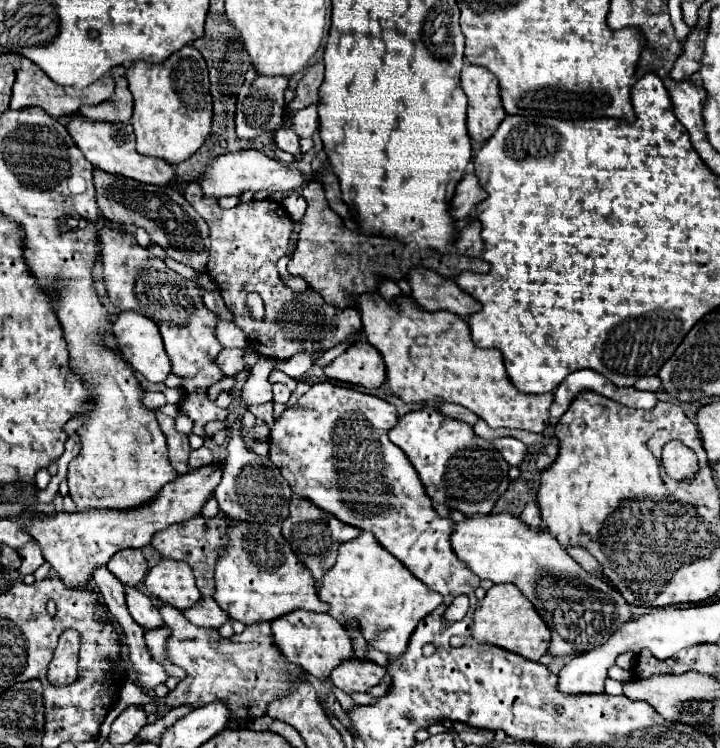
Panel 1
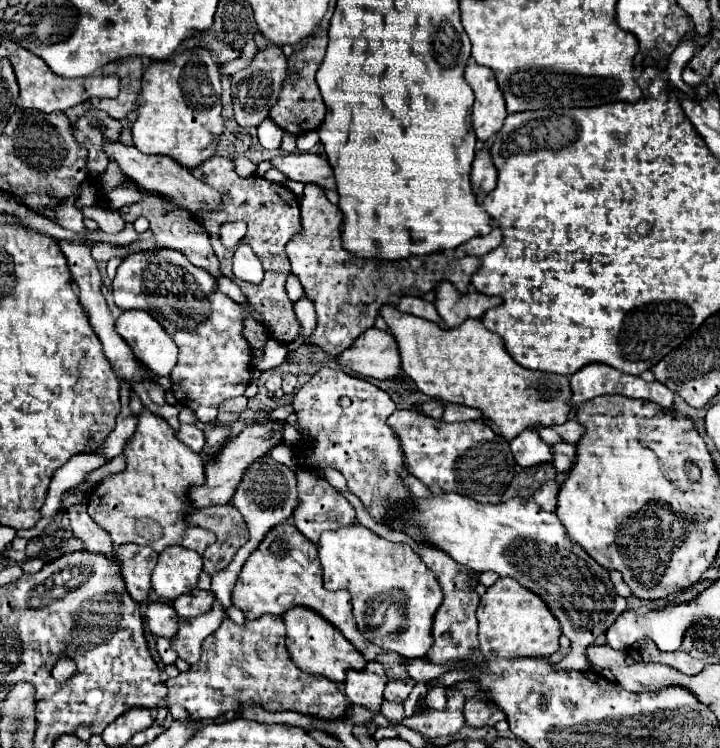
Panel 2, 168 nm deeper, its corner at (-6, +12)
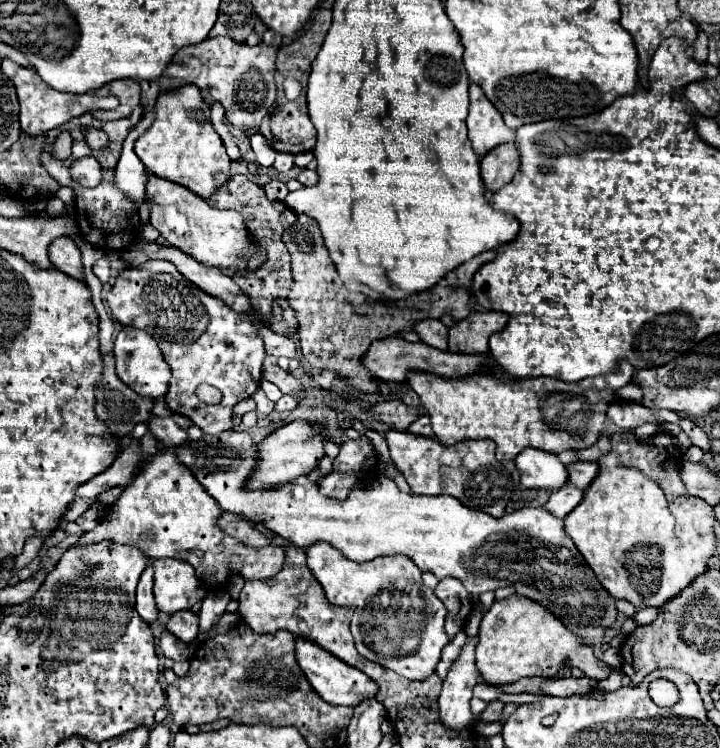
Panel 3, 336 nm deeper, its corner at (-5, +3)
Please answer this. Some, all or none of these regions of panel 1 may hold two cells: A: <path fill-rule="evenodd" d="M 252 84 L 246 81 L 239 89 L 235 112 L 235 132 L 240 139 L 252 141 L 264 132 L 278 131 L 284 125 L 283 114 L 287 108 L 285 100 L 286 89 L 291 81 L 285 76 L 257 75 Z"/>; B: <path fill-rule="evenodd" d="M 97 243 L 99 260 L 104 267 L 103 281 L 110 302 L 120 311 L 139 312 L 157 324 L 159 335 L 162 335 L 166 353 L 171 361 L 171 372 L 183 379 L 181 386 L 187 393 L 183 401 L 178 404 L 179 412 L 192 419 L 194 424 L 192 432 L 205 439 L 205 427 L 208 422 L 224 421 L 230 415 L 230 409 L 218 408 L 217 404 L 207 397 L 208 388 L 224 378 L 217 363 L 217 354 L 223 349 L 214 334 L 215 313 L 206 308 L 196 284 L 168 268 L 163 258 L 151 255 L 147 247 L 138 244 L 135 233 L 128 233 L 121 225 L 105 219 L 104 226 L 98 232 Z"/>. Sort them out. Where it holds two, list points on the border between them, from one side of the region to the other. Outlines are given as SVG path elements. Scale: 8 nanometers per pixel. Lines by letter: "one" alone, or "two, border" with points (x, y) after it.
A: one
B: one

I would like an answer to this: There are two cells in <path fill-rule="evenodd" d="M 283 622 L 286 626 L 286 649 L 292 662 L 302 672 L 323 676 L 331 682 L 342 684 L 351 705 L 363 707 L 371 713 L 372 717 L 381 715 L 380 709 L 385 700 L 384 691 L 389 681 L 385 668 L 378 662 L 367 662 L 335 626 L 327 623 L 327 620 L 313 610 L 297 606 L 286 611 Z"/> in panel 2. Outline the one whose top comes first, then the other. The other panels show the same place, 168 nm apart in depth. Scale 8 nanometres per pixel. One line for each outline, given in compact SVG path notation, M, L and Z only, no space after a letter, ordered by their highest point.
M297 606L286 611L283 616L283 622L286 626L285 645L288 649L292 662L302 670L314 676L323 676L334 683L344 685L347 673L350 670L364 670L367 660L364 656L348 643L348 639L342 636L335 626L327 623L320 614L313 610Z
M367 662L364 670L350 670L347 673L343 690L351 705L363 707L374 717L381 715L388 681L385 668L378 662Z

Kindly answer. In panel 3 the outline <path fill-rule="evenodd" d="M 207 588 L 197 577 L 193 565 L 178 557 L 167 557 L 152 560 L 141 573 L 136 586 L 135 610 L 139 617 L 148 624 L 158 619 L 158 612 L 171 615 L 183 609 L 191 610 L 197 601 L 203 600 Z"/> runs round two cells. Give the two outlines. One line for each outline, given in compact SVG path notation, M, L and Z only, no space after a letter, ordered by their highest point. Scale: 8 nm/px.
M171 556L152 560L151 564L154 569L152 590L158 612L171 615L183 609L191 610L208 593L188 561Z
M151 563L145 567L141 573L136 586L135 610L139 617L148 624L152 624L158 619L158 610L154 600L154 569Z

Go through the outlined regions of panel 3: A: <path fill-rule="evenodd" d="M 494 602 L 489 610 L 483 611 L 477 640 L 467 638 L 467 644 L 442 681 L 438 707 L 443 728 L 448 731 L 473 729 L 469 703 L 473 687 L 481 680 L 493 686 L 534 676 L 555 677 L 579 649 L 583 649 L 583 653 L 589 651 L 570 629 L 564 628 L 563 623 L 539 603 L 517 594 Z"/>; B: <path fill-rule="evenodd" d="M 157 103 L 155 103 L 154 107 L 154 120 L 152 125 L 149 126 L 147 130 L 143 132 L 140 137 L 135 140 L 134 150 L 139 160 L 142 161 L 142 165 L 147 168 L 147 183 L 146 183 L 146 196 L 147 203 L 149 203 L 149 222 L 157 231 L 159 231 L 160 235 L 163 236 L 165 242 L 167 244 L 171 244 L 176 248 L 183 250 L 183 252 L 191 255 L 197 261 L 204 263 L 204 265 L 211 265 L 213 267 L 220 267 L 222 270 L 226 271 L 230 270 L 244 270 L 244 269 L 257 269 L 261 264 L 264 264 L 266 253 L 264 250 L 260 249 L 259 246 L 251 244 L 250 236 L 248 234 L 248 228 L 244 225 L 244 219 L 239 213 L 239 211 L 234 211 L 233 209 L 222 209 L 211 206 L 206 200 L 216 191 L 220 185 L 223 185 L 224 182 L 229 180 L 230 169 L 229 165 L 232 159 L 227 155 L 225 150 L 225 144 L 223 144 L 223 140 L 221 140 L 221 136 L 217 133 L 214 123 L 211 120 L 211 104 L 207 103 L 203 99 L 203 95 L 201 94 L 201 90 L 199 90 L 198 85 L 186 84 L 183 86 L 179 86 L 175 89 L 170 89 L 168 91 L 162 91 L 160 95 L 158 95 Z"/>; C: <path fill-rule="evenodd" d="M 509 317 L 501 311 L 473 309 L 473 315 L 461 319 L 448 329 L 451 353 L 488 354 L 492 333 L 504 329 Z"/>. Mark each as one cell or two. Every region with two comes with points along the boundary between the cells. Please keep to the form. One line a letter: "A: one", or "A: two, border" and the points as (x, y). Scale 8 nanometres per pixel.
A: two, border (477, 640), (474, 646), (474, 664), (481, 679)
B: two, border (148, 172), (150, 171), (172, 182), (187, 186), (205, 200)
C: one

